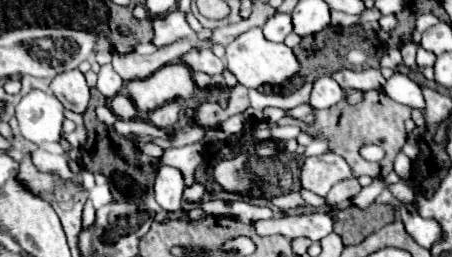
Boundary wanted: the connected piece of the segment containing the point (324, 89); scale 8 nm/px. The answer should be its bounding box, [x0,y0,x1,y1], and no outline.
[310,76,344,108]

